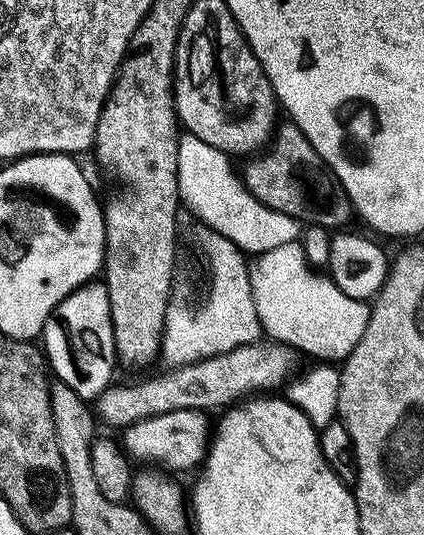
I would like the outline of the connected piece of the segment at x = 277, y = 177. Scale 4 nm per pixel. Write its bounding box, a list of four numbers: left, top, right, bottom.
[244,121,356,233]

